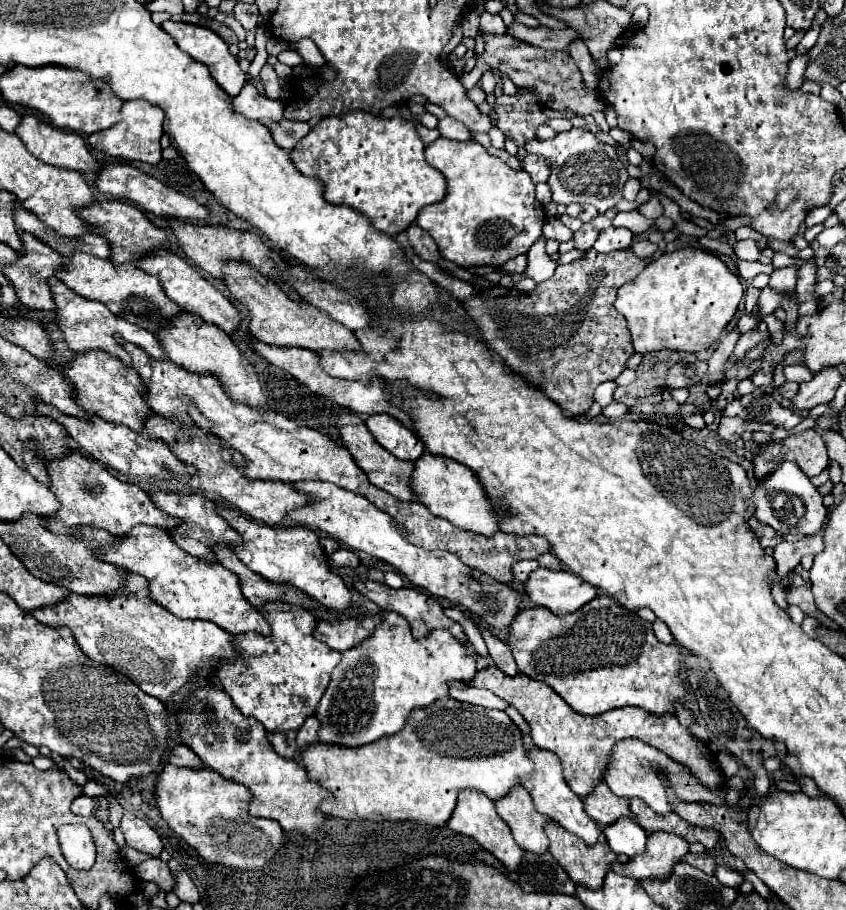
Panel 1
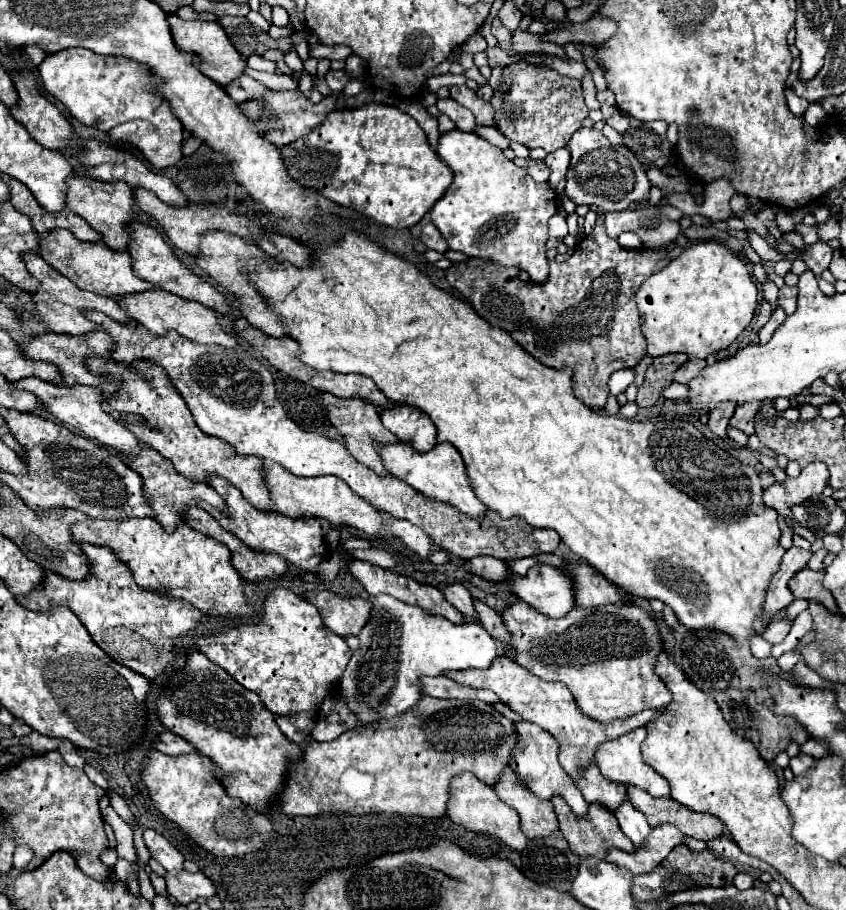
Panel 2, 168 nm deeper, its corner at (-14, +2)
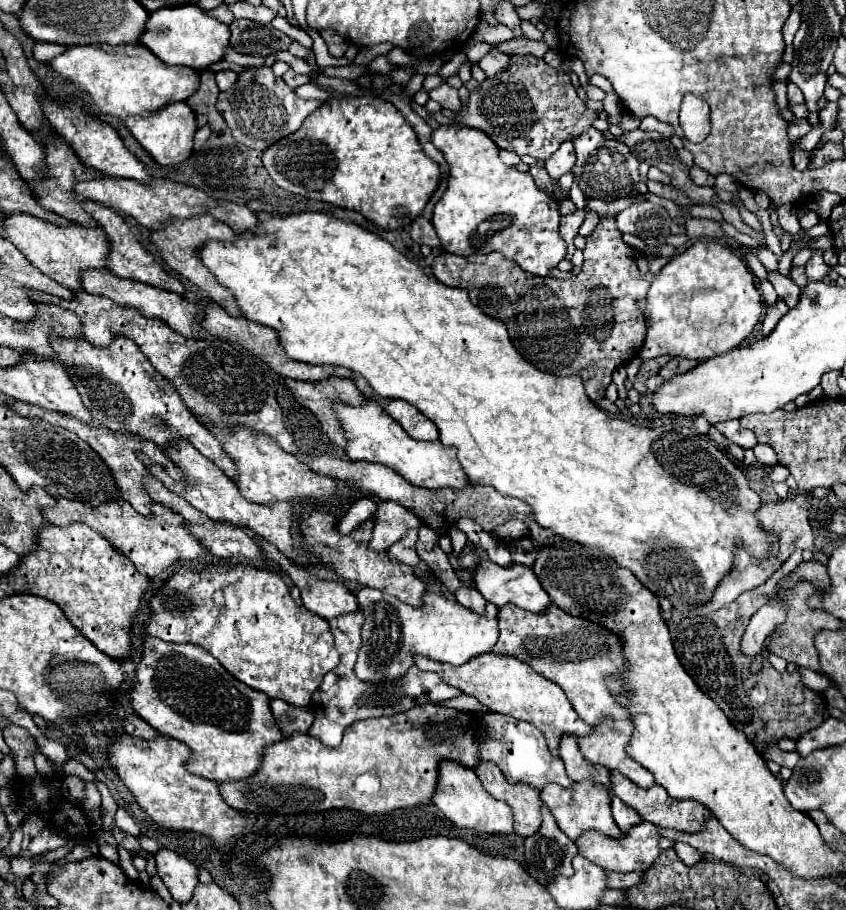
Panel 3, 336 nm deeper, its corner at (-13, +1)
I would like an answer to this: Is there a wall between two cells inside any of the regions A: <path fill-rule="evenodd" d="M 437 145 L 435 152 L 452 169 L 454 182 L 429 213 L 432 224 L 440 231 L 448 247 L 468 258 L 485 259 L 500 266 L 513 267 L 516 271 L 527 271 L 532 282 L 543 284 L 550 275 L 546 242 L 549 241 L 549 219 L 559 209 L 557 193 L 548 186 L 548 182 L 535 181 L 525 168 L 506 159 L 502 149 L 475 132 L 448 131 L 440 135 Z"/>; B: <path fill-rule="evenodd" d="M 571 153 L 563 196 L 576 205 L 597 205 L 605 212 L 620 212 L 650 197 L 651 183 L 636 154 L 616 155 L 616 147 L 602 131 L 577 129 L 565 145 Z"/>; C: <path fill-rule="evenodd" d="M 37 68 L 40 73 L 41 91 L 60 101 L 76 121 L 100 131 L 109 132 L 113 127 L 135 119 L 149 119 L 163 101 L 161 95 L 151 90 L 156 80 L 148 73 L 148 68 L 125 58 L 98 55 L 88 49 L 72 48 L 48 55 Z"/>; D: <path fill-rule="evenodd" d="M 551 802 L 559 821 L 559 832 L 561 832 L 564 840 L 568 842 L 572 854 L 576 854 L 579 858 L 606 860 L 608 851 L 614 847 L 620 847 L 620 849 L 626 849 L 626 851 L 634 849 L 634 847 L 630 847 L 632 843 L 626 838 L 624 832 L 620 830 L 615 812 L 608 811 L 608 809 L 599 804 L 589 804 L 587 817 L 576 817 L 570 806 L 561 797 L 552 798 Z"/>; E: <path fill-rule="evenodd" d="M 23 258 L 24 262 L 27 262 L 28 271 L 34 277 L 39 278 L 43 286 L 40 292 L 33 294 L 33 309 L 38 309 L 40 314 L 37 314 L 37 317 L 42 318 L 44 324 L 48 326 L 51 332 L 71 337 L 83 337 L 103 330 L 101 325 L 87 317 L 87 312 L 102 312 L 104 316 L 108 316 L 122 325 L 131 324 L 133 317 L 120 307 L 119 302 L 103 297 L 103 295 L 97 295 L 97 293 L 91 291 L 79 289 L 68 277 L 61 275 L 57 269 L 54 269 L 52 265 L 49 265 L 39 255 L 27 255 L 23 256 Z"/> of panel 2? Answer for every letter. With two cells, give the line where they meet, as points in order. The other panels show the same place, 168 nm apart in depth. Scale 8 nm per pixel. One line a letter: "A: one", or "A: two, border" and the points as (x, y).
A: one
B: one
C: one
D: one
E: one

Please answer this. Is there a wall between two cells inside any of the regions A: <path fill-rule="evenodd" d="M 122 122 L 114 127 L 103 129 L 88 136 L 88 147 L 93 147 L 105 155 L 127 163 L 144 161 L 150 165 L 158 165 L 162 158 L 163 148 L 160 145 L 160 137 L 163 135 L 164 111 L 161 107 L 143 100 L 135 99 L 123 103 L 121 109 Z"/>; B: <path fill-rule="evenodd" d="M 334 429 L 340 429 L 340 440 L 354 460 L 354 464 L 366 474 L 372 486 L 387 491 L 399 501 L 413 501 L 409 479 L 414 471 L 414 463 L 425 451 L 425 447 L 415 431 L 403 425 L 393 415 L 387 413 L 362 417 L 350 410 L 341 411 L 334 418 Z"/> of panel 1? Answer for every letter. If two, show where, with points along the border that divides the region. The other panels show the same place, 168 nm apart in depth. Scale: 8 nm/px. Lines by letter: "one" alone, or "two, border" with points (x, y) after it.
A: one
B: two, border (364, 417), (367, 429), (379, 444), (400, 459), (412, 462)

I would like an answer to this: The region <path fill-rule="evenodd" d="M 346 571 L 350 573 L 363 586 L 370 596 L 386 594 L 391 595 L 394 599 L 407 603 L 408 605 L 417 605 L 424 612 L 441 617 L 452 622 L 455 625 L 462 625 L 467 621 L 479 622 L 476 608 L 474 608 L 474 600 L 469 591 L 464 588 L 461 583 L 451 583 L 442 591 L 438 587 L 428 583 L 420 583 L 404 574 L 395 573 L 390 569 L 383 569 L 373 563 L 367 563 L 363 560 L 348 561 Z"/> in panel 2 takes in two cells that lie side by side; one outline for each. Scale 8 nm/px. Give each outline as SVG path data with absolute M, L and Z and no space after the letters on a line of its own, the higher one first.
M351 560L348 561L347 565L350 565L350 567L345 567L346 571L359 581L370 596L379 594L391 595L394 599L402 601L402 603L417 605L424 612L446 619L455 625L462 625L462 623L467 622L464 615L454 606L450 605L449 601L446 600L444 592L436 586L428 583L420 583L409 576L399 574L398 572L395 573L390 569L383 569L382 567L378 567L378 565L373 565L373 563L367 563L363 560Z
M451 583L443 590L446 600L464 615L467 621L479 622L474 600L461 583Z

